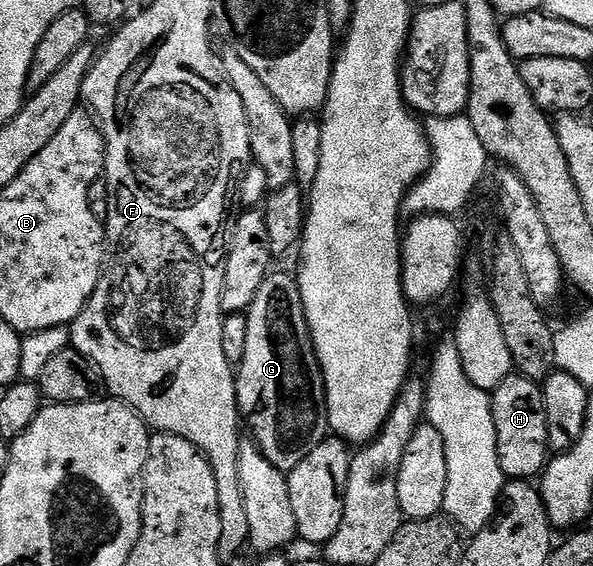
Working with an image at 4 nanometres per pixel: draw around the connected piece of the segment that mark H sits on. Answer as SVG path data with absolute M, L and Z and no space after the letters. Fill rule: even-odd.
M519 372L509 373L491 391L494 432L498 440L498 464L512 480L532 480L550 461L546 432L546 404L541 383Z

